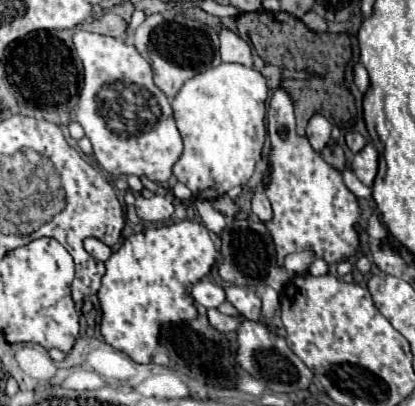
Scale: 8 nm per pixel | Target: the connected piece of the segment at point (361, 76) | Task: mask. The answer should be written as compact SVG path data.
M355 65L355 85L359 87L361 93L365 93L365 91L371 87L369 75L367 75L367 71L365 71L363 65Z

